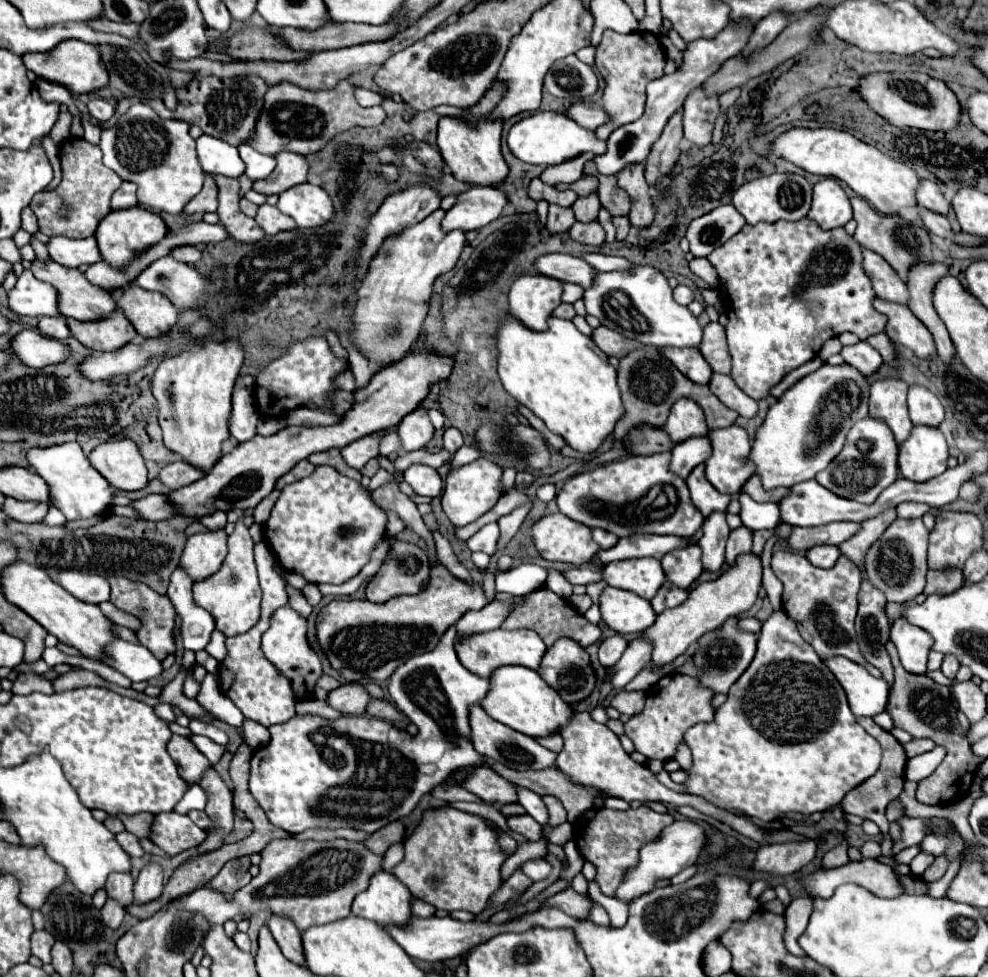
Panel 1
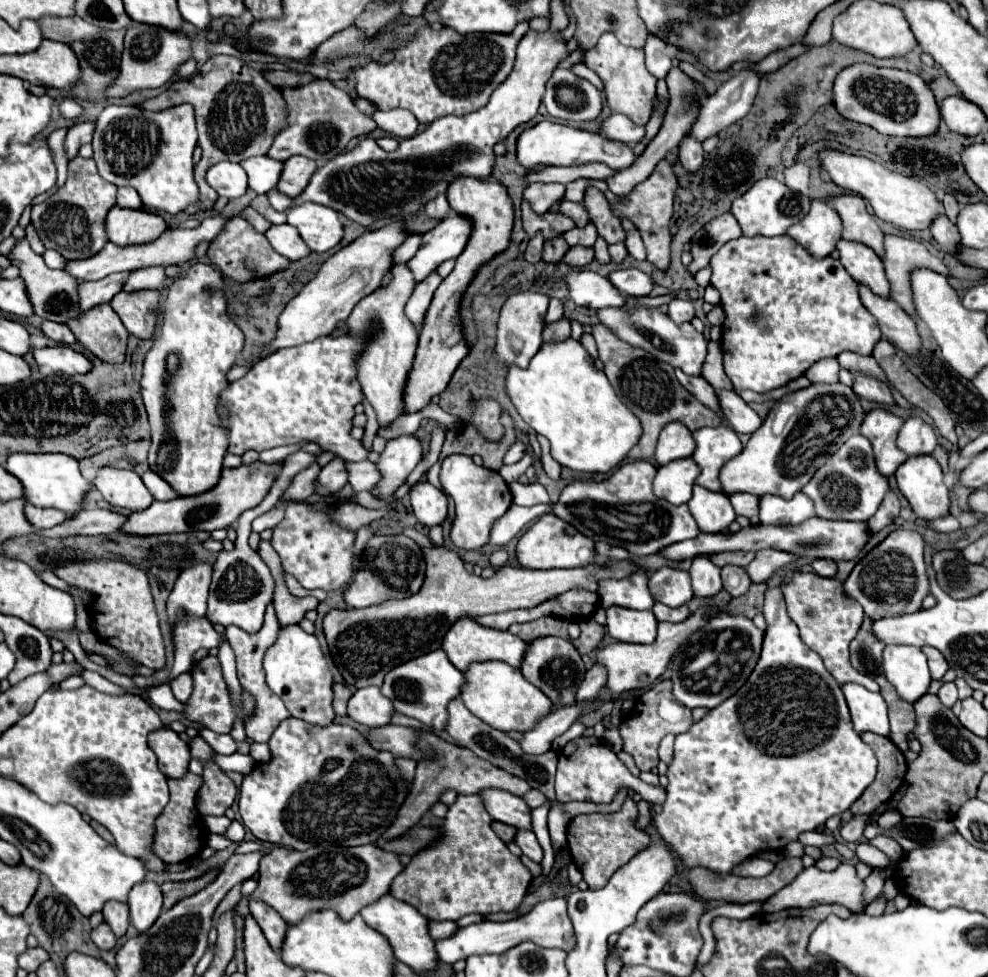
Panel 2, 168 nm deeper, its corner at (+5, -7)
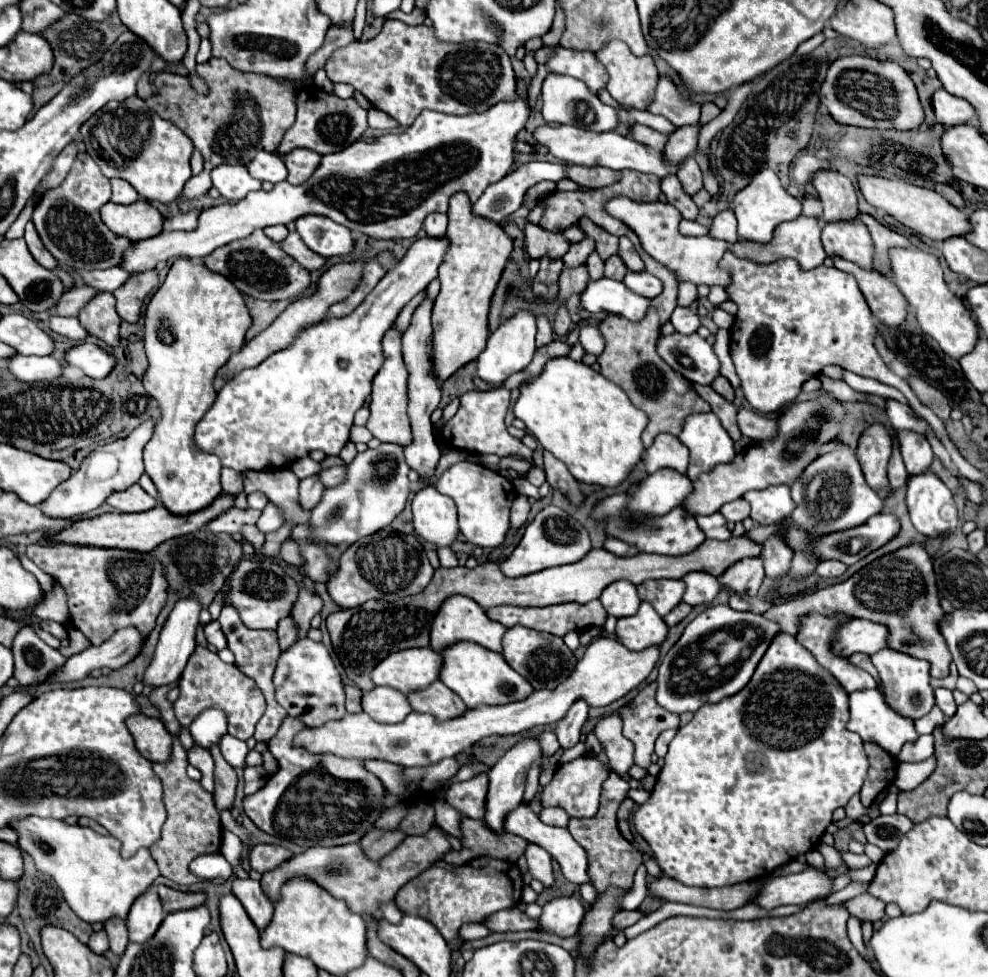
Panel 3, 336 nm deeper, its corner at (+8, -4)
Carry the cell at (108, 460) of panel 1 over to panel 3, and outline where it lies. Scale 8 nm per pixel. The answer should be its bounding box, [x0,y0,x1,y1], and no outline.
[107,483,157,513]

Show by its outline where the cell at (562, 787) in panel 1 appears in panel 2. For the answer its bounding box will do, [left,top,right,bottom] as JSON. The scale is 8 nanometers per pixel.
[382,732,530,840]

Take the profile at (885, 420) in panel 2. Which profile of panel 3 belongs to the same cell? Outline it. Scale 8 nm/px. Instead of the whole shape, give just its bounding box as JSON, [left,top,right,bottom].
[857,423,891,499]

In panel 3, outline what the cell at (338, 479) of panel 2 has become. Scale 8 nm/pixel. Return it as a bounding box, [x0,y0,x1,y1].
[299,475,325,509]

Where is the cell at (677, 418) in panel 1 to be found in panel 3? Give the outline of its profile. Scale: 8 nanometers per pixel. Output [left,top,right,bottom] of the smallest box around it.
[643,433,689,473]

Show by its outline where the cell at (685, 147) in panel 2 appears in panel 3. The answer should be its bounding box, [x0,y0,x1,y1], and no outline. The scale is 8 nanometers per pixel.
[677,157,703,195]

